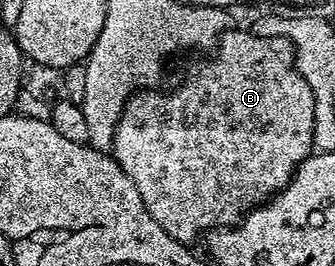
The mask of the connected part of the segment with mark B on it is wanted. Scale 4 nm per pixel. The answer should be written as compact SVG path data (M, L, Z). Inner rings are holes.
M233 29L223 31L213 52L215 55L211 59L204 60L175 91L142 89L131 95L122 106L122 115L118 118L114 130L112 158L118 162L120 169L124 169L124 173L128 173L132 185L136 185L136 190L140 192L140 201L144 201L144 209L152 213L152 221L156 221L156 225L160 225L164 233L187 245L193 244L192 241L197 235L202 237L220 227L233 227L249 211L273 199L278 192L289 185L294 170L309 158L316 147L312 89L308 87L308 81L304 81L304 77L294 65L293 45L282 35L271 34L267 37L265 34L251 31L233 31Z

